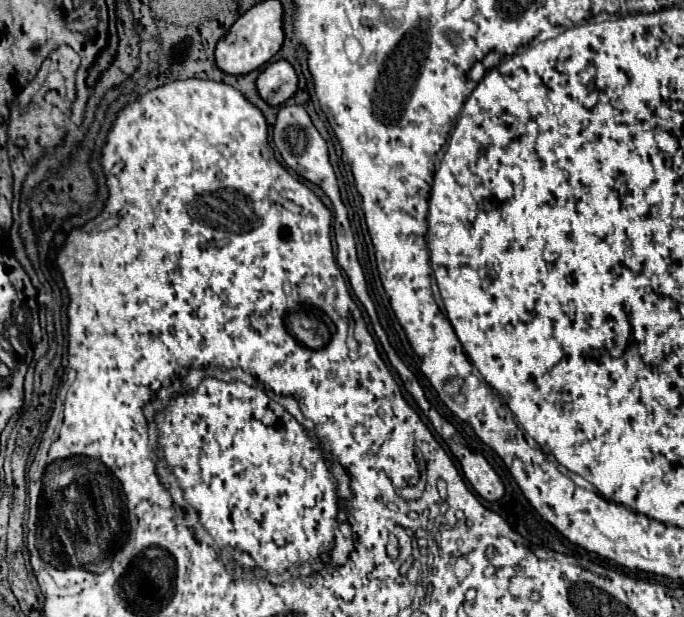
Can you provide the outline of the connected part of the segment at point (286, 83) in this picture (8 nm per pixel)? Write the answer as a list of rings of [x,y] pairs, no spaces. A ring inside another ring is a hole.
[[[285,60],[269,64],[257,78],[257,92],[269,106],[283,104],[297,90],[297,74]]]

